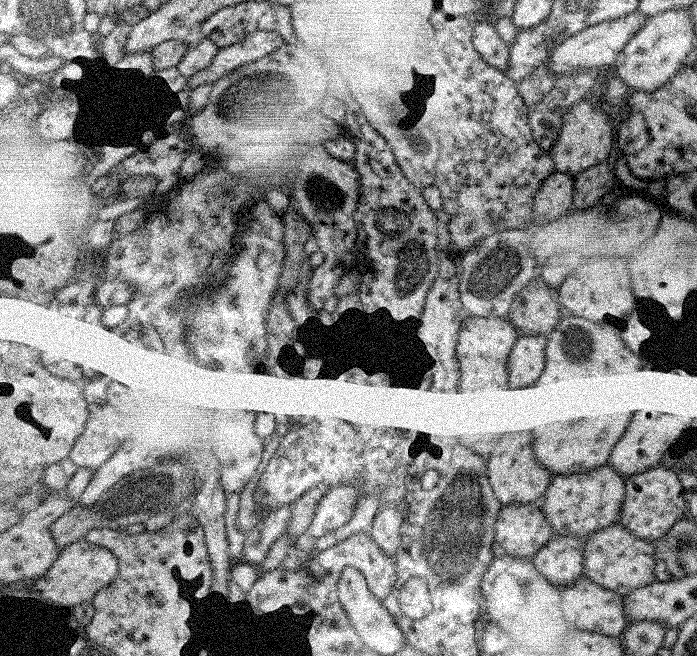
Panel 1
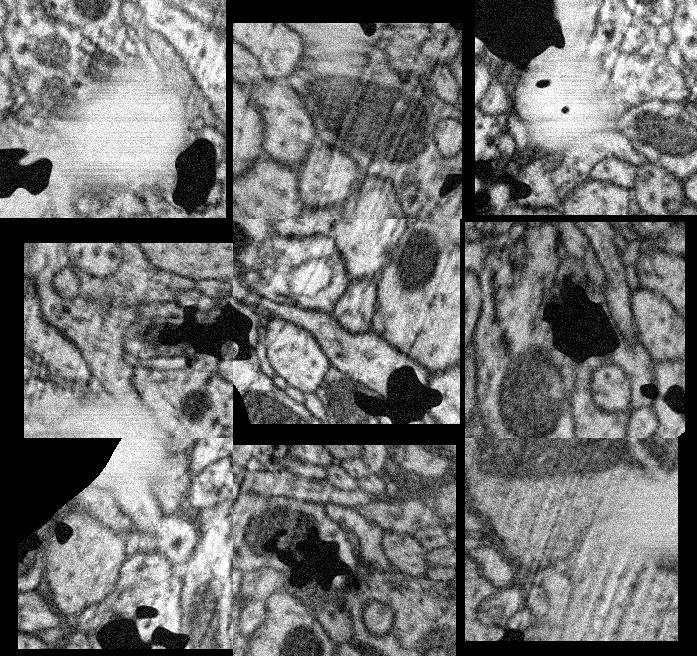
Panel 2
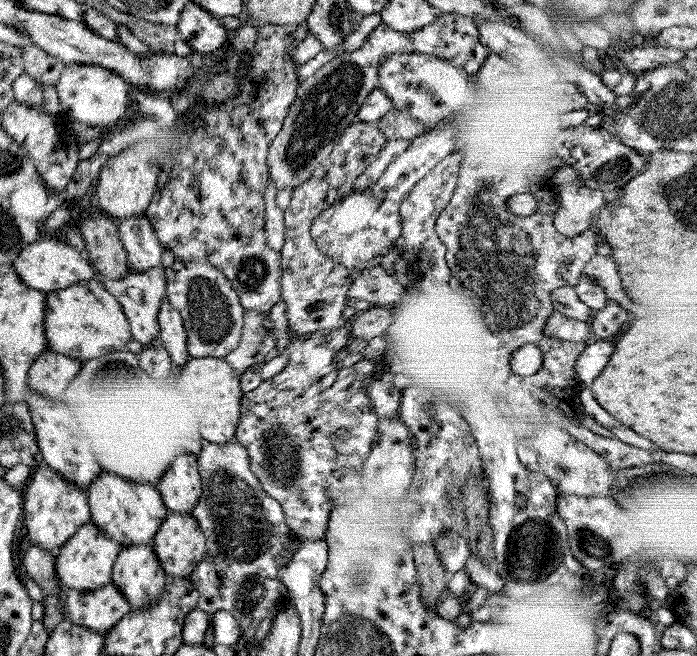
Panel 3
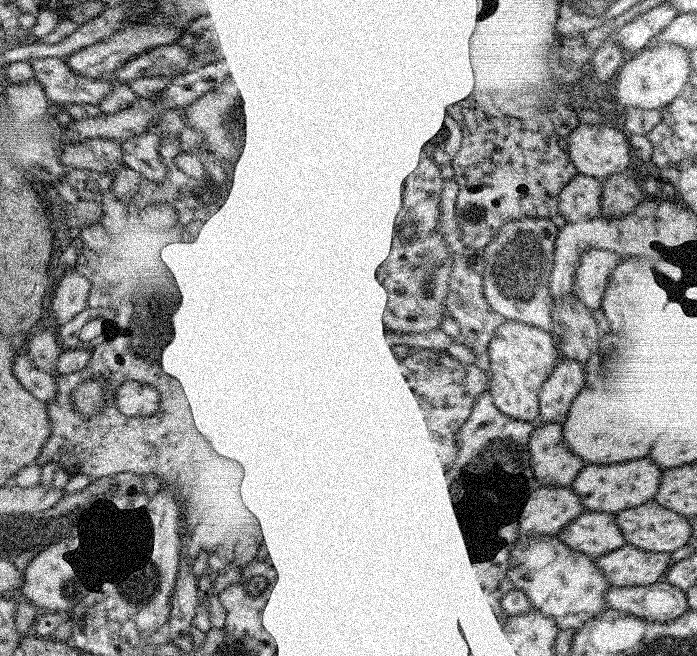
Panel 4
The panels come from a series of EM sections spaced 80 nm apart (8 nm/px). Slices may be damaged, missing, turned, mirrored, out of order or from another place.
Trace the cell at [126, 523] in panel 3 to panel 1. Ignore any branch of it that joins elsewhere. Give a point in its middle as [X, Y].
[581, 505]

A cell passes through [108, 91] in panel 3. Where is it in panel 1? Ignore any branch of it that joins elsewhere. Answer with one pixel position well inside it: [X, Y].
[648, 61]

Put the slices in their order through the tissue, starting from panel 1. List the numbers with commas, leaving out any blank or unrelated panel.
1, 2, 4, 3

